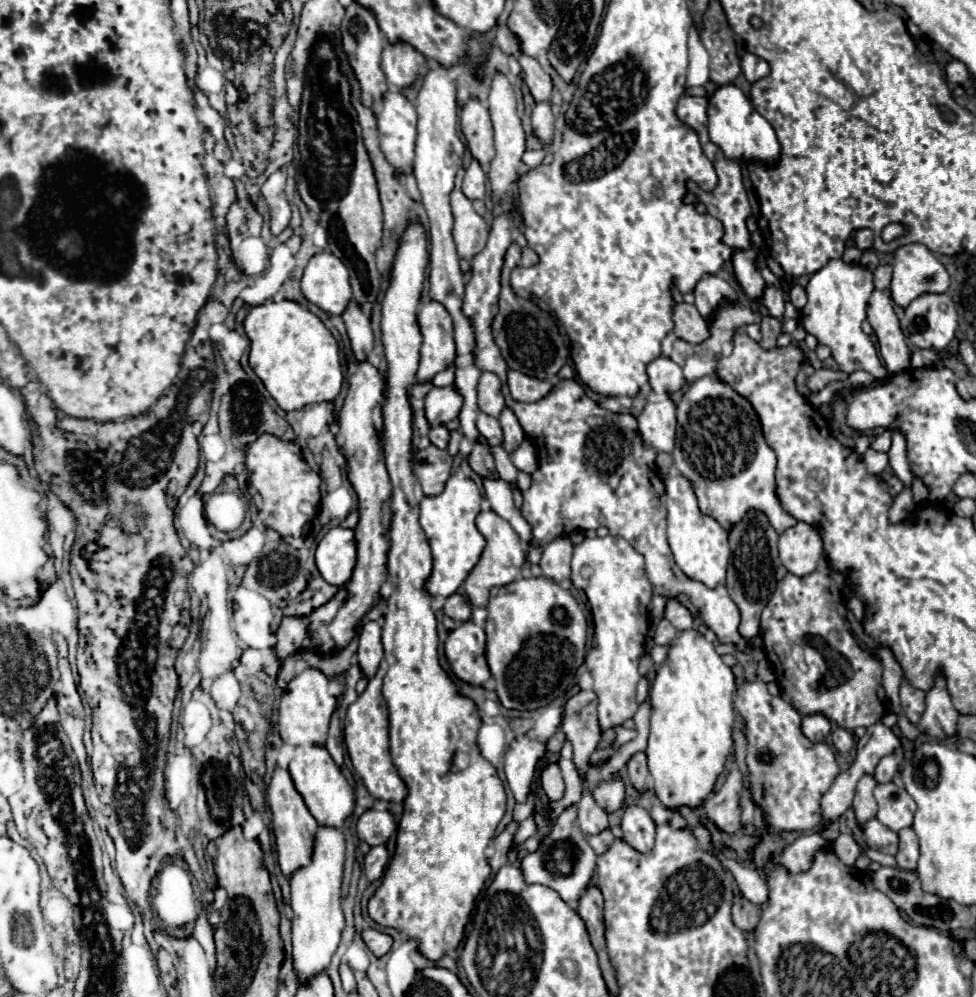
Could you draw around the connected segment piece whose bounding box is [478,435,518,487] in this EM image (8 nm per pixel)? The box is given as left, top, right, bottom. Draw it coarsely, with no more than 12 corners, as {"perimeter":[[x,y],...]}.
{"perimeter":[[486,437],[478,443],[488,447],[500,479],[516,487],[518,469],[512,465],[504,447],[488,445]]}

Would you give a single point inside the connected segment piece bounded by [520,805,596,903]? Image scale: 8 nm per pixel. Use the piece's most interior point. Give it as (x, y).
(565, 862)

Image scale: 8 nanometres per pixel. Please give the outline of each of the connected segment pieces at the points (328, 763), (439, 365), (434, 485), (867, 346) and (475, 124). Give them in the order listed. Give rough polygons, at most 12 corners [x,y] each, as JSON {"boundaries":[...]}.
{"boundaries":[[[300,745],[288,767],[320,825],[342,827],[352,787],[322,745]],[[426,299],[418,311],[424,337],[418,381],[430,381],[456,359],[446,307]],[[434,445],[418,451],[414,473],[426,497],[444,491],[452,457]],[[832,259],[800,323],[846,373],[888,375],[862,331],[872,271]],[[472,97],[460,111],[470,153],[486,167],[494,159],[488,107]]]}

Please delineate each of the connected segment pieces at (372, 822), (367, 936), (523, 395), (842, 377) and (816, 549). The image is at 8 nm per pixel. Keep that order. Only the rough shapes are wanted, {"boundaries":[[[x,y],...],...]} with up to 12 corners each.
{"boundaries":[[[368,809],[356,833],[368,845],[384,845],[396,831],[388,811]],[[376,929],[362,933],[364,943],[376,957],[386,955],[392,937]],[[508,371],[512,397],[540,401],[554,389],[550,381]],[[818,369],[806,379],[810,391],[820,391],[848,375],[834,369]],[[798,521],[780,535],[782,565],[796,577],[816,571],[820,529]]]}

